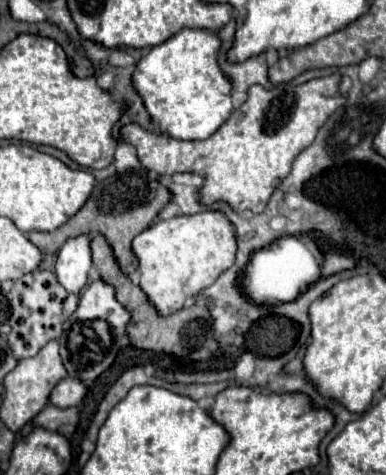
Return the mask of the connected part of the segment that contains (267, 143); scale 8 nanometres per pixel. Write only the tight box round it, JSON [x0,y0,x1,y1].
[122,72,346,214]

